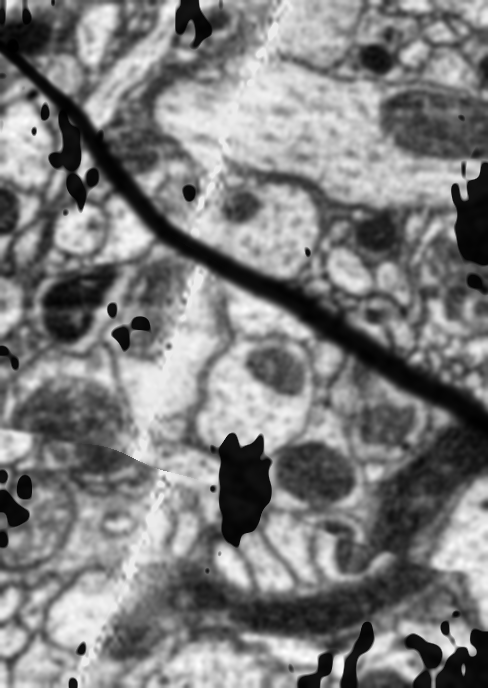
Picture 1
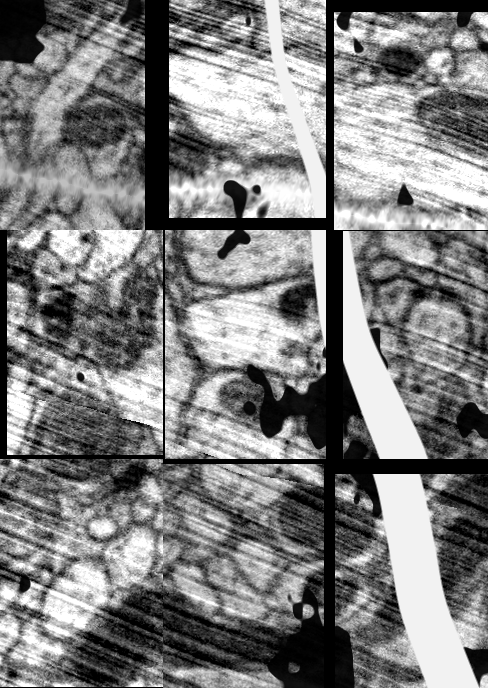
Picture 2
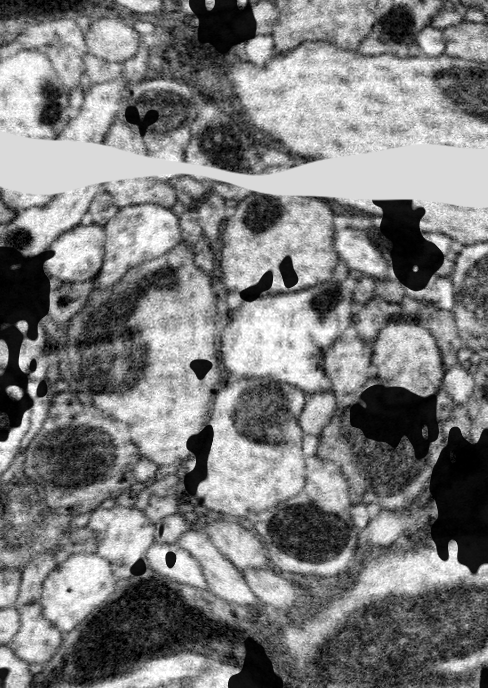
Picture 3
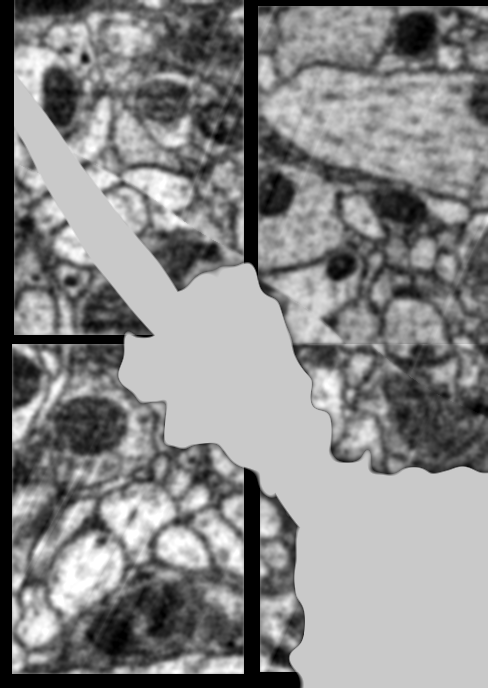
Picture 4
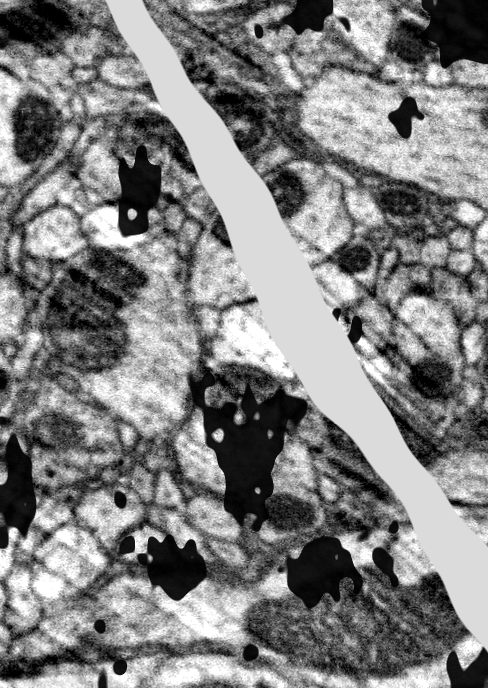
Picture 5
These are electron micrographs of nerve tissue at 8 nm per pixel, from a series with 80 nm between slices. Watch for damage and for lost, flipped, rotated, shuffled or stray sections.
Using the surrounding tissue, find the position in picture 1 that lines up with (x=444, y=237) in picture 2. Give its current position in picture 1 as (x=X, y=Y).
(x=372, y=258)

